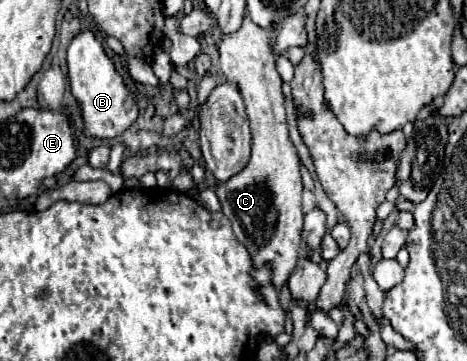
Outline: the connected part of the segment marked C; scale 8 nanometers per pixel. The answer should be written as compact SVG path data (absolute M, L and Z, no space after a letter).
M245 16L241 30L231 36L223 36L219 46L221 72L231 84L237 84L245 100L253 134L253 152L249 166L235 174L231 180L217 184L215 194L219 196L223 214L231 220L237 240L249 250L253 266L271 266L271 284L281 290L299 260L303 228L303 184L299 174L299 156L287 134L281 76L275 68L275 54L269 42L271 32L273 30L251 24L251 20Z

